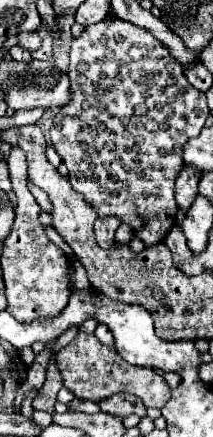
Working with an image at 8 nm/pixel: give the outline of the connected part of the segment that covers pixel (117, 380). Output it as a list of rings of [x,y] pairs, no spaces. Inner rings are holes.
[[[82,331],[76,335],[76,339],[70,345],[66,345],[58,353],[58,367],[64,377],[64,387],[84,401],[100,403],[114,393],[132,393],[140,397],[146,407],[162,409],[170,399],[170,387],[154,369],[134,367],[126,363],[114,347],[106,347],[94,335]]]

